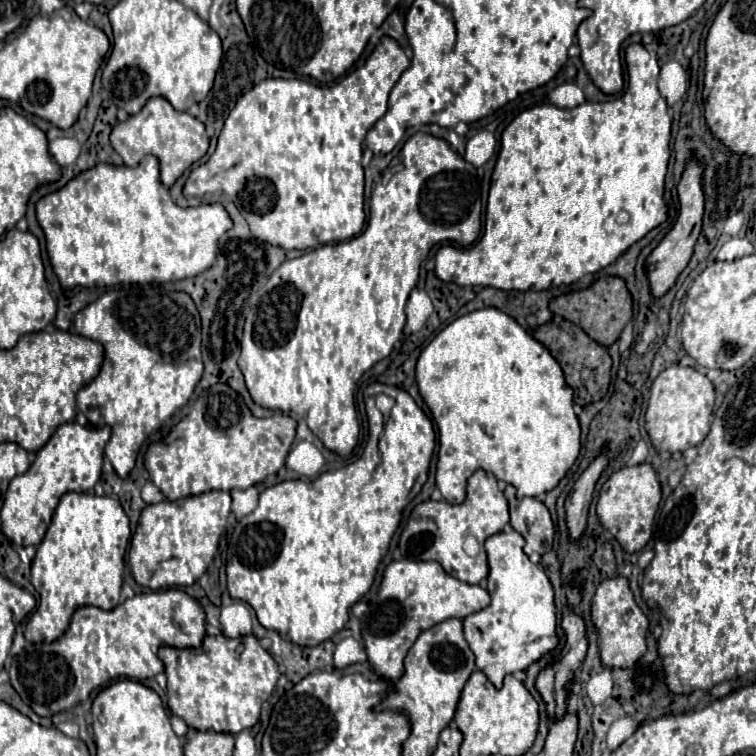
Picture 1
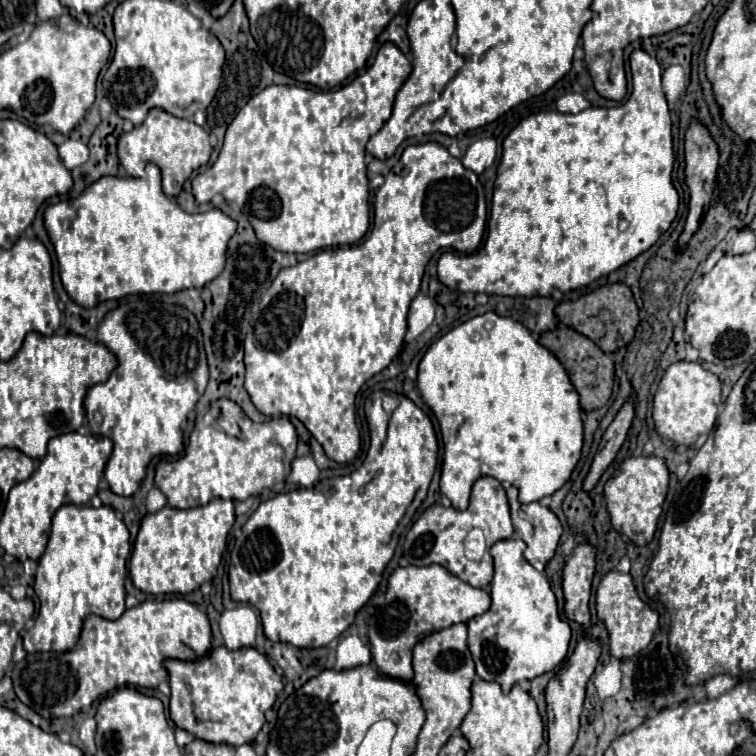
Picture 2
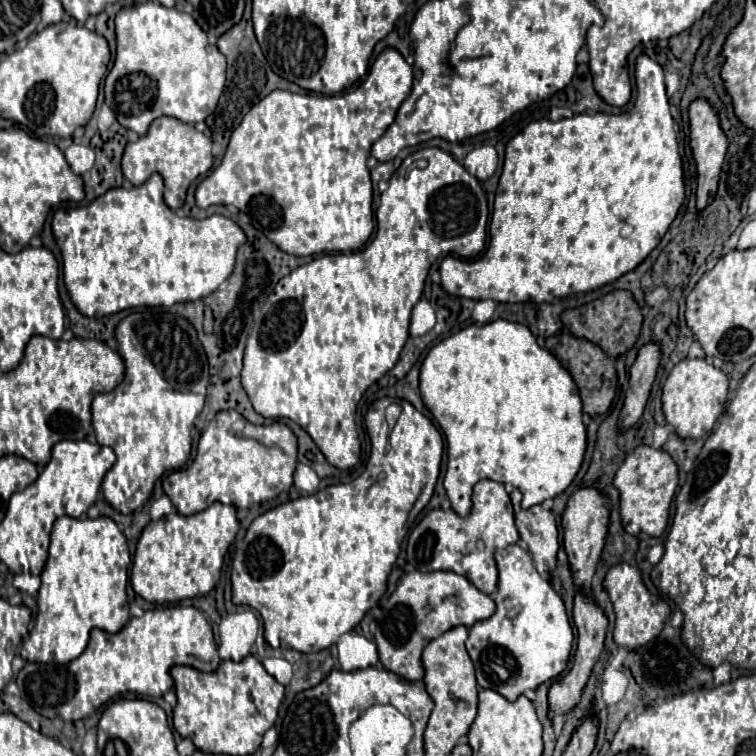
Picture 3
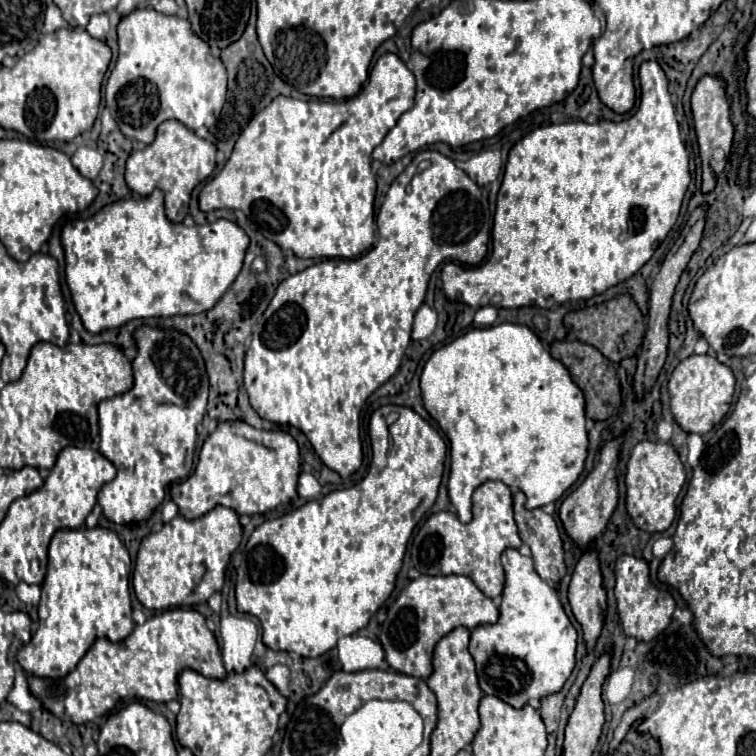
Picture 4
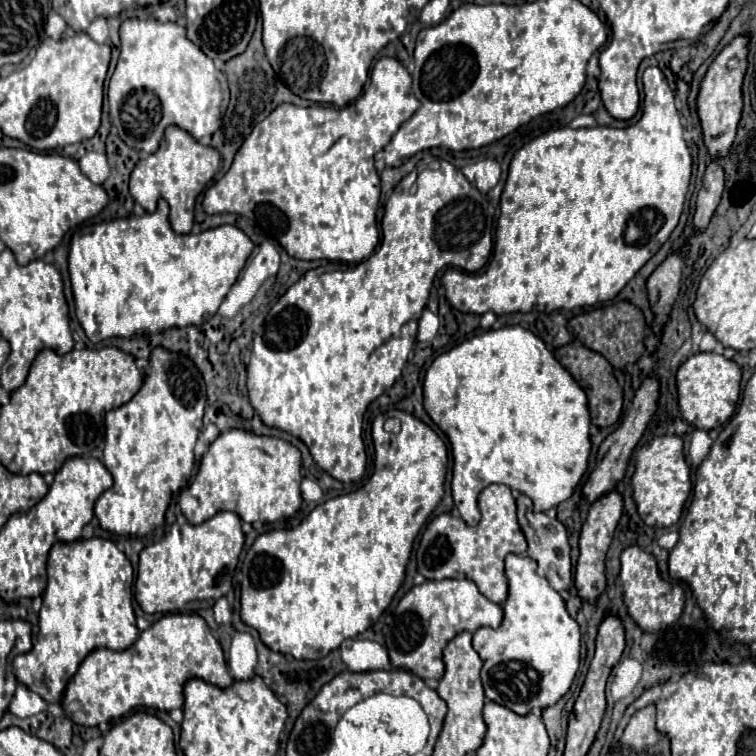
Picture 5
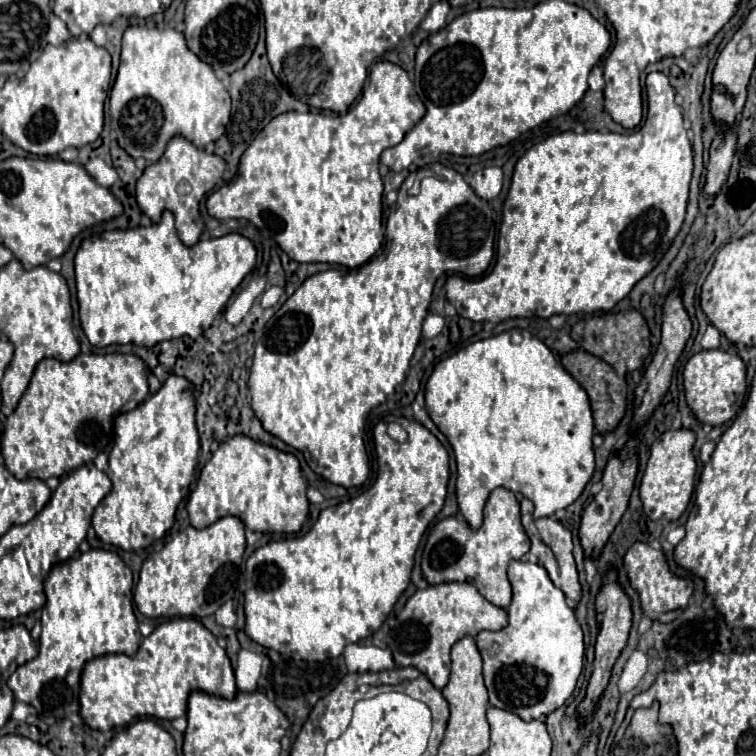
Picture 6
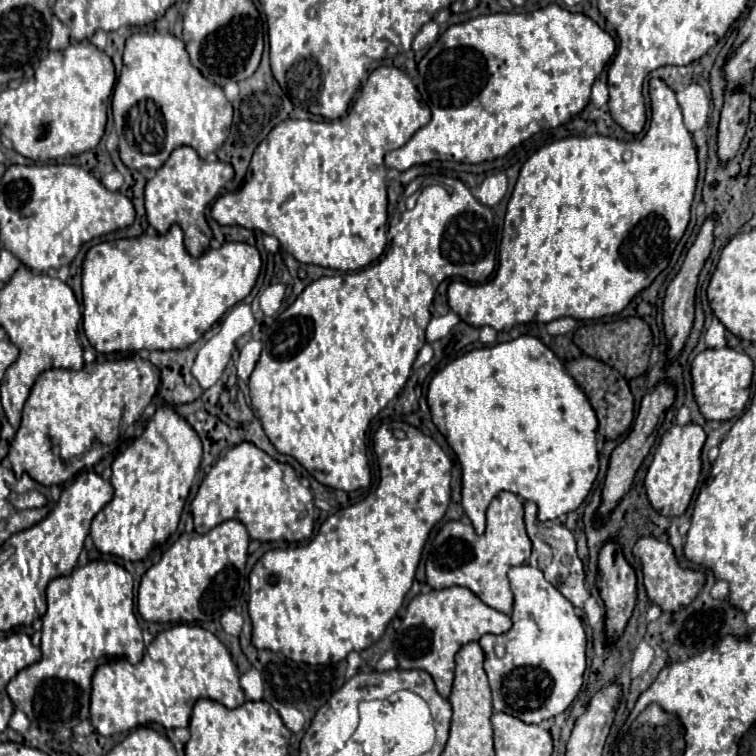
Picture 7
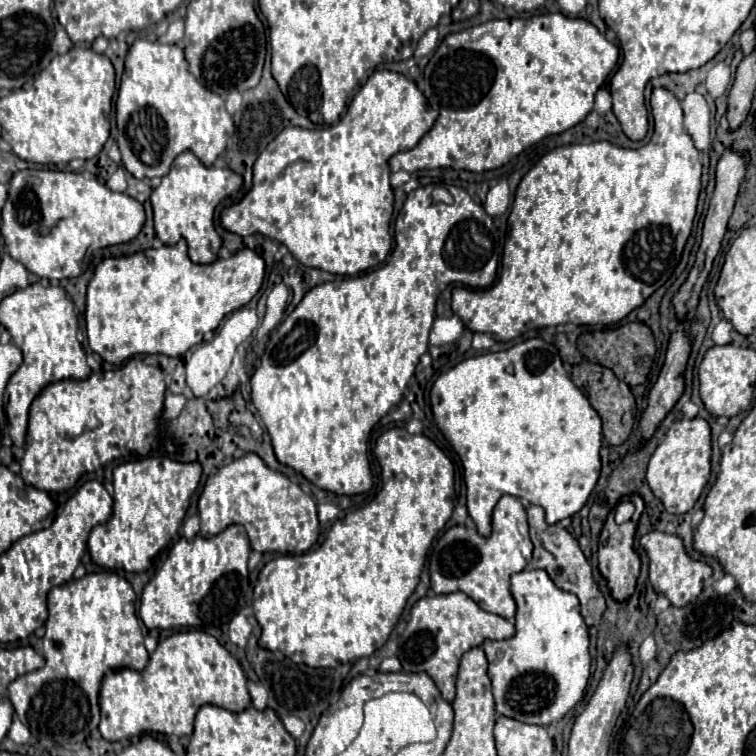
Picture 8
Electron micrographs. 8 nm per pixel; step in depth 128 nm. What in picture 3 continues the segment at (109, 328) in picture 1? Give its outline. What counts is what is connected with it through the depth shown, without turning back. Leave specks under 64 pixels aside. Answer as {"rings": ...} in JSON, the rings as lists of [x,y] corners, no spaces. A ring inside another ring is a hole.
{"rings":[[[138,308],[130,312],[114,328],[114,338],[118,342],[118,354],[122,356],[126,366],[124,378],[112,392],[94,396],[92,426],[98,444],[110,446],[116,454],[116,462],[106,472],[102,482],[104,498],[122,514],[130,514],[150,498],[154,482],[162,474],[182,468],[190,458],[190,426],[204,406],[208,386],[208,362],[194,326],[178,314],[170,314],[166,308]]]}

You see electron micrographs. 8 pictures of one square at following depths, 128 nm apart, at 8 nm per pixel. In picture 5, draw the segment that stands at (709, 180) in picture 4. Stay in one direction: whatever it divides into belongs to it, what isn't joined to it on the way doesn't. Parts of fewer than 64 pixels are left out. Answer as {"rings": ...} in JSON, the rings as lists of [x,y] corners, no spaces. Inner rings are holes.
{"rings":[[[738,36],[734,38],[710,64],[706,70],[702,82],[700,82],[700,92],[696,98],[696,108],[704,132],[704,144],[706,152],[712,158],[724,158],[734,142],[736,136],[736,126],[740,122],[740,112],[742,112],[742,78],[746,74],[746,44],[748,36]]]}

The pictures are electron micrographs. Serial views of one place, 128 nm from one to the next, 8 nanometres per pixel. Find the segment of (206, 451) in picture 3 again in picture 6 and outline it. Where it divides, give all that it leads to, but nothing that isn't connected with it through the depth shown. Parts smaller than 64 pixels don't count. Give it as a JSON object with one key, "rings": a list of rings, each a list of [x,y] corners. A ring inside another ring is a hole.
{"rings":[[[242,434],[220,442],[218,450],[202,468],[198,484],[186,502],[194,528],[206,528],[220,516],[240,516],[250,530],[286,534],[300,532],[308,516],[308,506],[306,480],[300,472],[298,458]]]}

